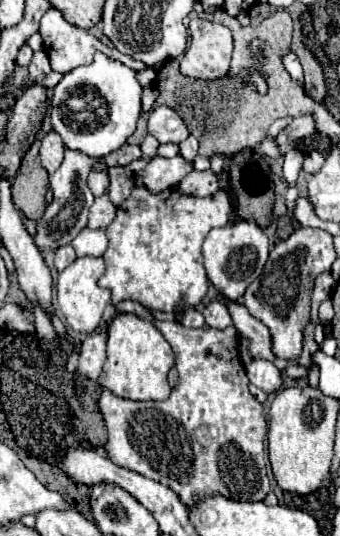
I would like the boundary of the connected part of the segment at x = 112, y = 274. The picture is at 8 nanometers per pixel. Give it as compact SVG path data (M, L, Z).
M145 186L133 188L131 198L117 208L115 220L105 230L109 238L109 248L103 254L107 270L99 280L99 286L111 290L113 304L119 304L121 300L135 300L153 312L173 312L173 302L179 302L181 298L185 298L185 302L189 302L191 306L199 304L207 292L207 274L203 268L201 244L209 234L209 230L225 226L229 222L229 216L231 216L231 202L227 192L223 190L217 190L209 198L193 198L181 194L177 186L157 196L149 194Z

